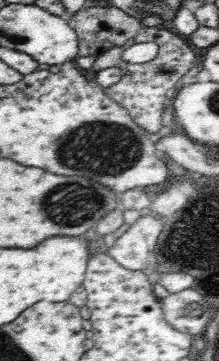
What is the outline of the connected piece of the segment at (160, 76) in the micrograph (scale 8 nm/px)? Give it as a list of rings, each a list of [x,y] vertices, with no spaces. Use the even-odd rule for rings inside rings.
[[[142,27],[139,33],[129,42],[121,47],[111,48],[107,53],[100,55],[95,60],[93,71],[101,71],[108,67],[119,67],[121,79],[105,88],[106,94],[111,96],[117,103],[120,103],[133,118],[133,121],[140,125],[149,134],[157,133],[163,128],[162,114],[165,109],[165,101],[171,89],[176,89],[177,83],[187,75],[187,72],[197,61],[197,55],[193,49],[179,35],[158,27]],[[153,42],[158,45],[157,57],[147,63],[129,63],[122,58],[123,52],[136,43]]]

